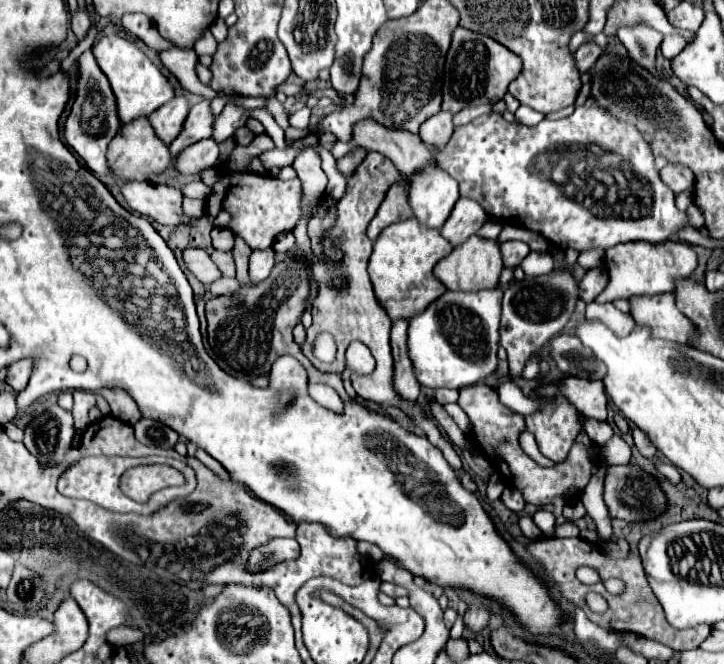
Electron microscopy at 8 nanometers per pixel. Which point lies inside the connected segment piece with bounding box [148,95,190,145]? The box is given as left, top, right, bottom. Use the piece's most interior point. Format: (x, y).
(167, 121)

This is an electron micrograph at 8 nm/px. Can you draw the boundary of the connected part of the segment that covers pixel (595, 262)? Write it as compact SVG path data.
M588 249L588 251L582 251L582 253L580 253L578 263L580 263L584 269L592 269L592 267L602 265L602 259L604 259L604 249Z

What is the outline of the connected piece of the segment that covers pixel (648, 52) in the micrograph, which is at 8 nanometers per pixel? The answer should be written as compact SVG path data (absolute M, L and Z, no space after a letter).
M636 25L636 27L628 27L628 29L620 29L618 39L628 49L632 61L640 63L642 67L646 67L648 71L654 73L654 59L656 59L656 51L662 43L662 33L656 33L654 29L650 29L646 25Z

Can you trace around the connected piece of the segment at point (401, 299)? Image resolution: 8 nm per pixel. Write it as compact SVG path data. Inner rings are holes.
M416 219L394 223L380 233L378 241L374 243L368 273L376 299L386 309L390 321L400 321L400 317L410 321L416 317L416 313L422 313L432 301L436 301L436 297L446 291L444 285L432 275L432 269L450 251L452 245L448 245L438 229L426 229Z

